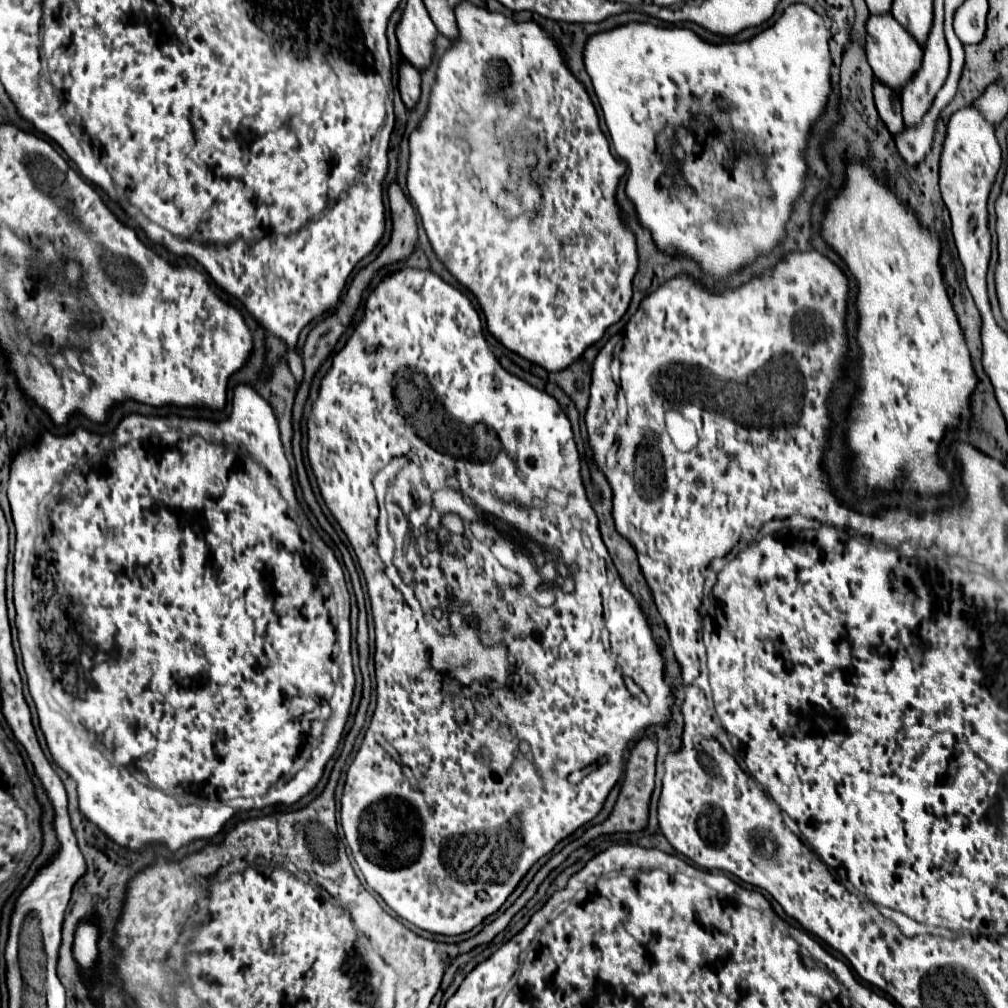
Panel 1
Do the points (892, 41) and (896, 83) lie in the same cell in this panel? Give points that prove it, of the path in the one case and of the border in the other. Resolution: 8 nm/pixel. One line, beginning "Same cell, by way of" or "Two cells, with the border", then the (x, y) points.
Same cell, by way of (892, 62)

